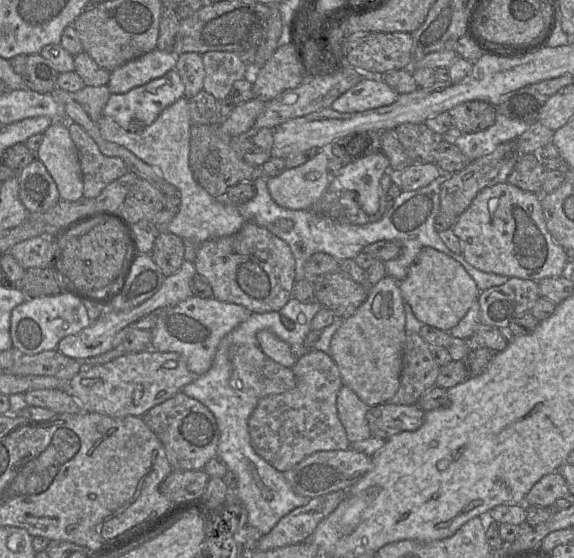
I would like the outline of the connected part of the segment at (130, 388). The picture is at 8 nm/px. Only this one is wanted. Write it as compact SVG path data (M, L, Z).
M148 350L126 353L100 365L87 365L69 380L65 392L76 399L85 412L96 412L112 418L142 417L152 407L181 392L197 377L180 354Z

